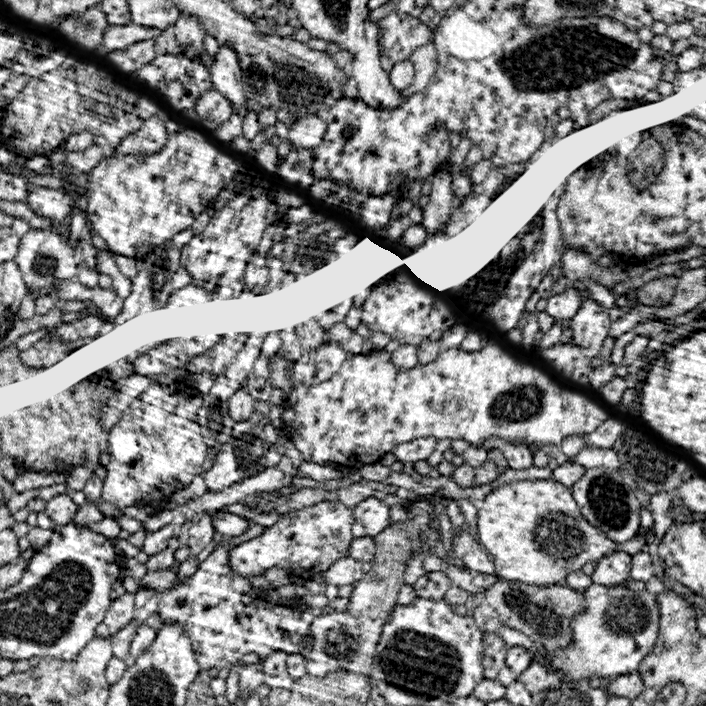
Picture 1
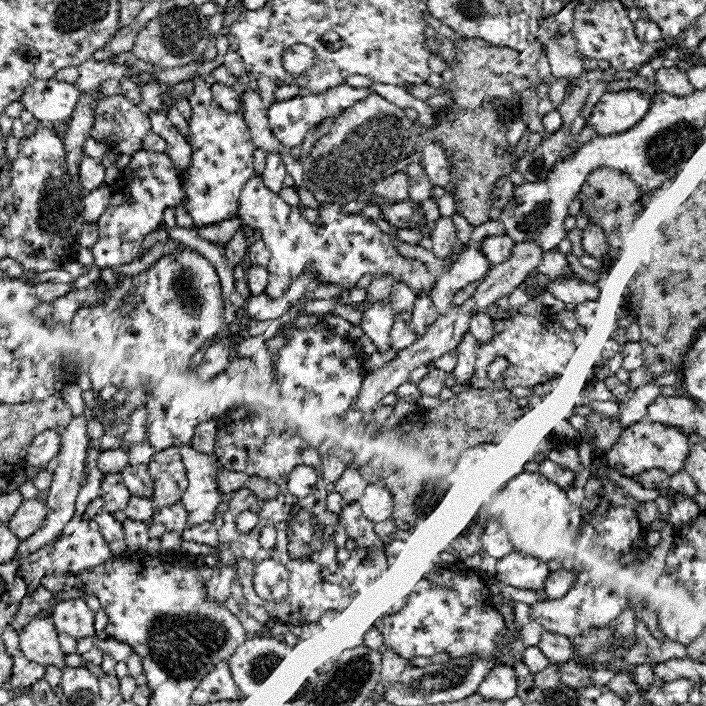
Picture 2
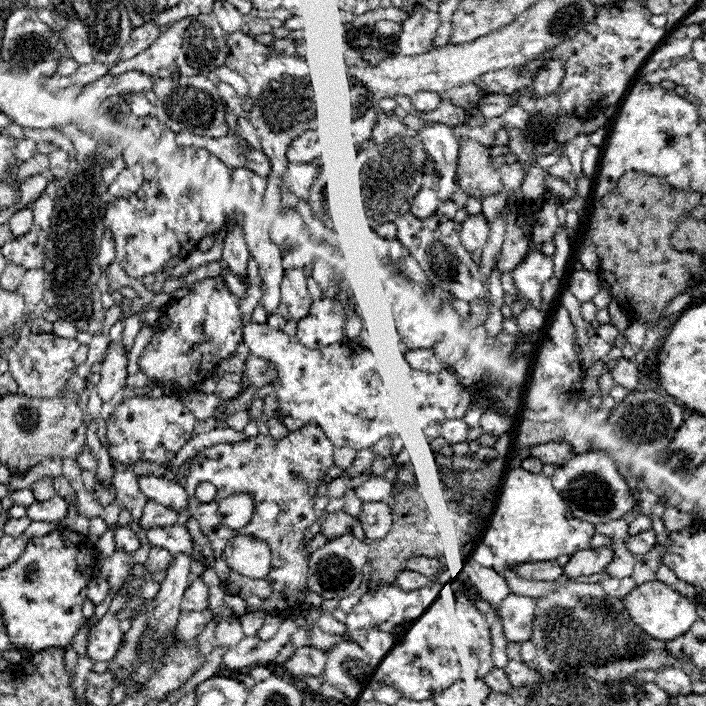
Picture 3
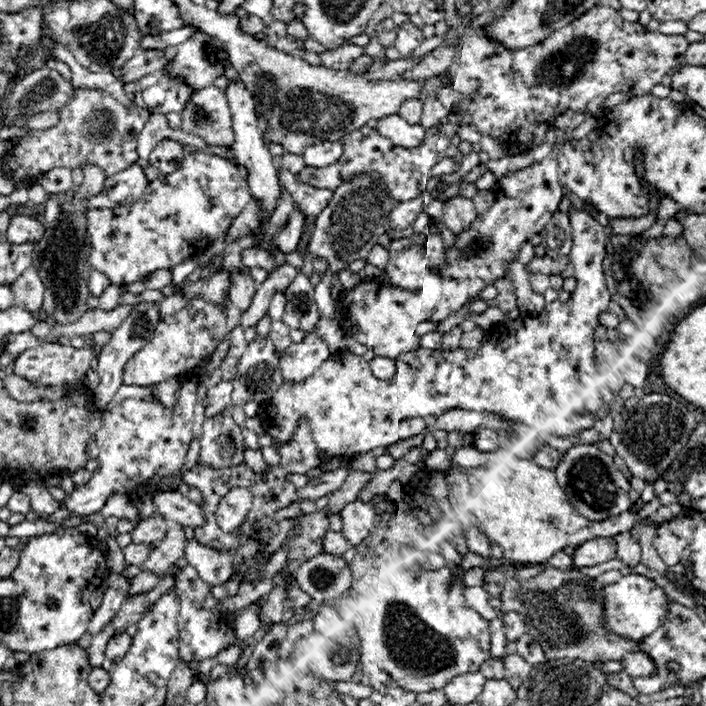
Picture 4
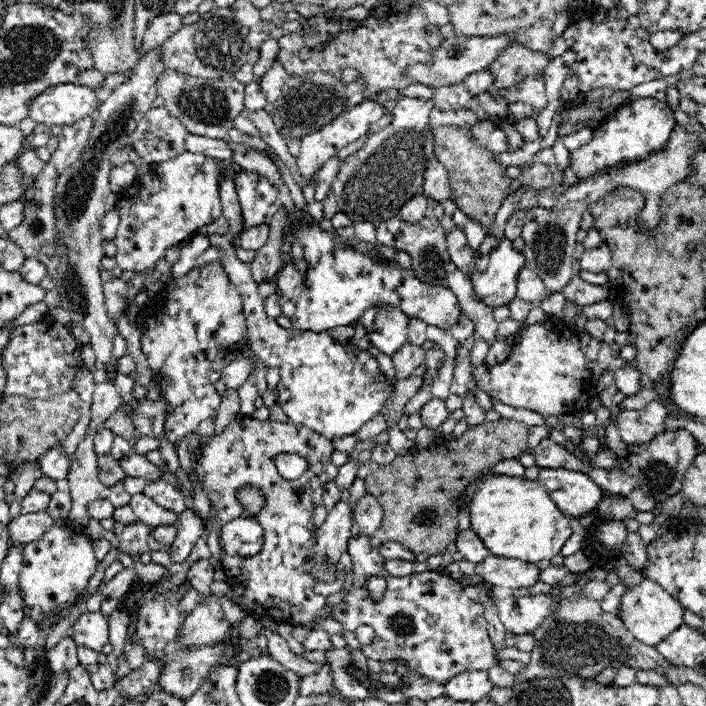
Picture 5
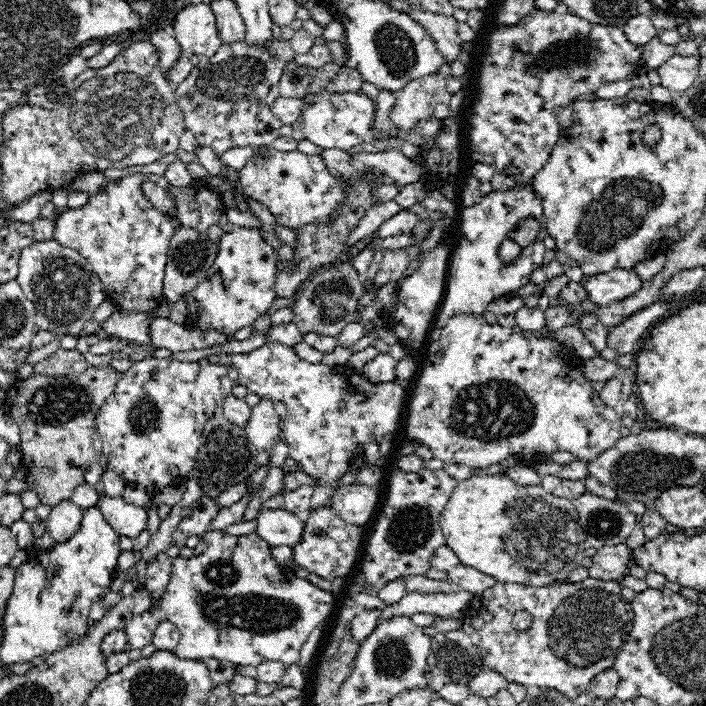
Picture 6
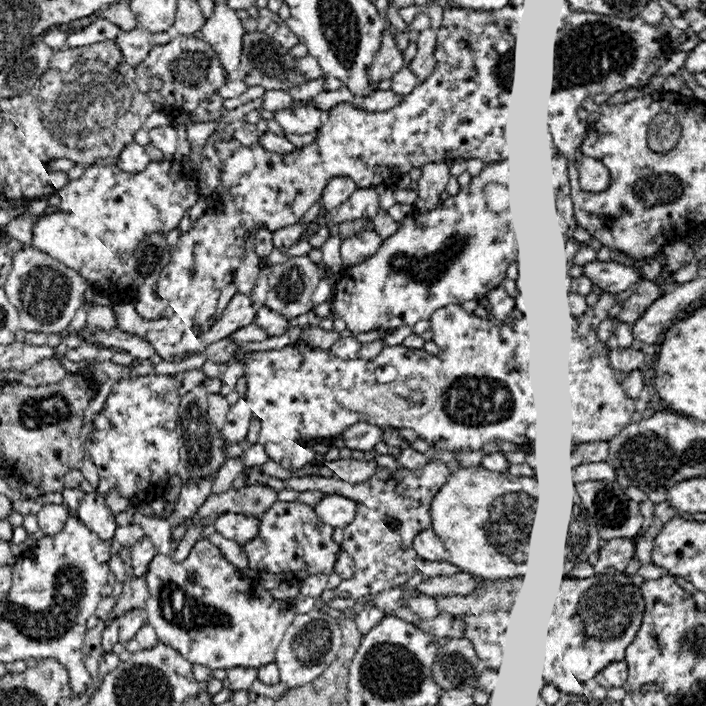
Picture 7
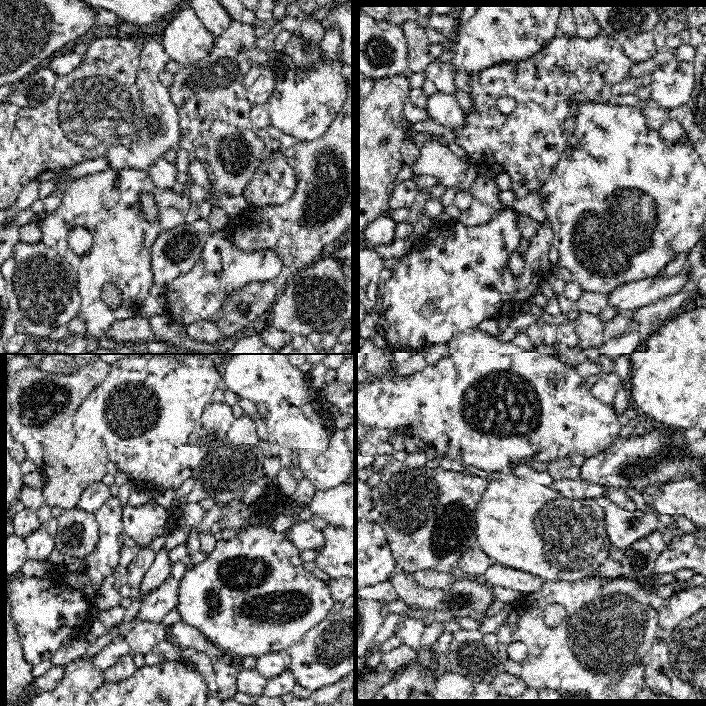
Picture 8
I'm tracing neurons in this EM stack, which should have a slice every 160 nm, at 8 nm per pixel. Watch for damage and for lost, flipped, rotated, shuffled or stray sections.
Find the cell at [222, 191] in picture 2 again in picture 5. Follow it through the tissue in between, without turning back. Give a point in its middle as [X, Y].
[259, 197]

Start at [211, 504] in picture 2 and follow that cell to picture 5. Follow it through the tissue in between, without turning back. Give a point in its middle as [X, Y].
[189, 525]

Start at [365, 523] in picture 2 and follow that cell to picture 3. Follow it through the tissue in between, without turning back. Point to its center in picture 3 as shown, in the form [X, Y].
[417, 635]

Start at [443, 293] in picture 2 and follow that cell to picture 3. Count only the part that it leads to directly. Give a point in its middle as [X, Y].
[528, 277]

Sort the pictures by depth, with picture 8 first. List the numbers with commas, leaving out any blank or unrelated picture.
8, 6, 7, 1, 4, 3, 5, 2

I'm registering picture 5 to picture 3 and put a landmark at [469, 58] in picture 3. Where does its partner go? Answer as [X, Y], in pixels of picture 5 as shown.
[460, 59]

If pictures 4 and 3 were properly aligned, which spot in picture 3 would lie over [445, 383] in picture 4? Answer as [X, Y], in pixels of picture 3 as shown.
[481, 397]

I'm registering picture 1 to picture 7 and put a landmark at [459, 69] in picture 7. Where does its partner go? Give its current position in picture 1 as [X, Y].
[469, 62]

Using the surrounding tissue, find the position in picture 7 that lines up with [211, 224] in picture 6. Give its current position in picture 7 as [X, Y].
[181, 212]

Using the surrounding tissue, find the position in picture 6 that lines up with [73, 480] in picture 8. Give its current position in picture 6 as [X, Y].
[62, 479]

